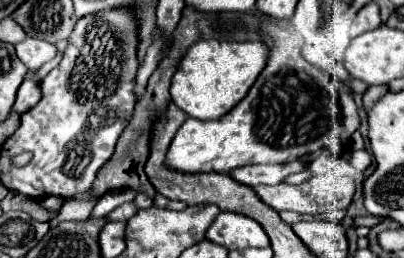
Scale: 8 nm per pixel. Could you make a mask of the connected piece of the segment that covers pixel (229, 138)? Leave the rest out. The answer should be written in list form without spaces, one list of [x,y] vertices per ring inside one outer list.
[[[263,22],[261,32],[269,36],[267,44],[271,48],[271,56],[267,60],[265,70],[259,74],[257,82],[251,86],[249,94],[223,118],[209,122],[199,118],[187,118],[177,130],[165,164],[179,172],[223,172],[235,170],[247,164],[285,164],[293,160],[301,160],[307,154],[313,154],[321,148],[327,148],[331,154],[343,154],[349,146],[351,134],[359,128],[359,114],[353,100],[351,90],[335,82],[327,72],[317,70],[301,56],[301,40],[287,28],[279,28],[275,24]]]

